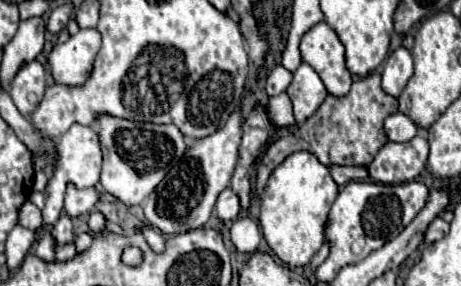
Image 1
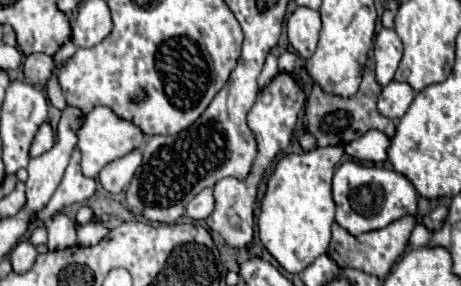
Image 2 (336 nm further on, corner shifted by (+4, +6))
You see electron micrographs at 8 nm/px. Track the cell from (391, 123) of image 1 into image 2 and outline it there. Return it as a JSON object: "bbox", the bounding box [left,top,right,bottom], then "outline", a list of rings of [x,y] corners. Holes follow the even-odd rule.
{"bbox":[378,80,414,120],"outline":[[[392,80],[390,84],[386,84],[382,88],[382,94],[378,98],[378,110],[392,118],[392,120],[398,120],[404,116],[404,112],[408,110],[410,102],[414,100],[414,90],[410,84],[406,82],[396,82]]]}

